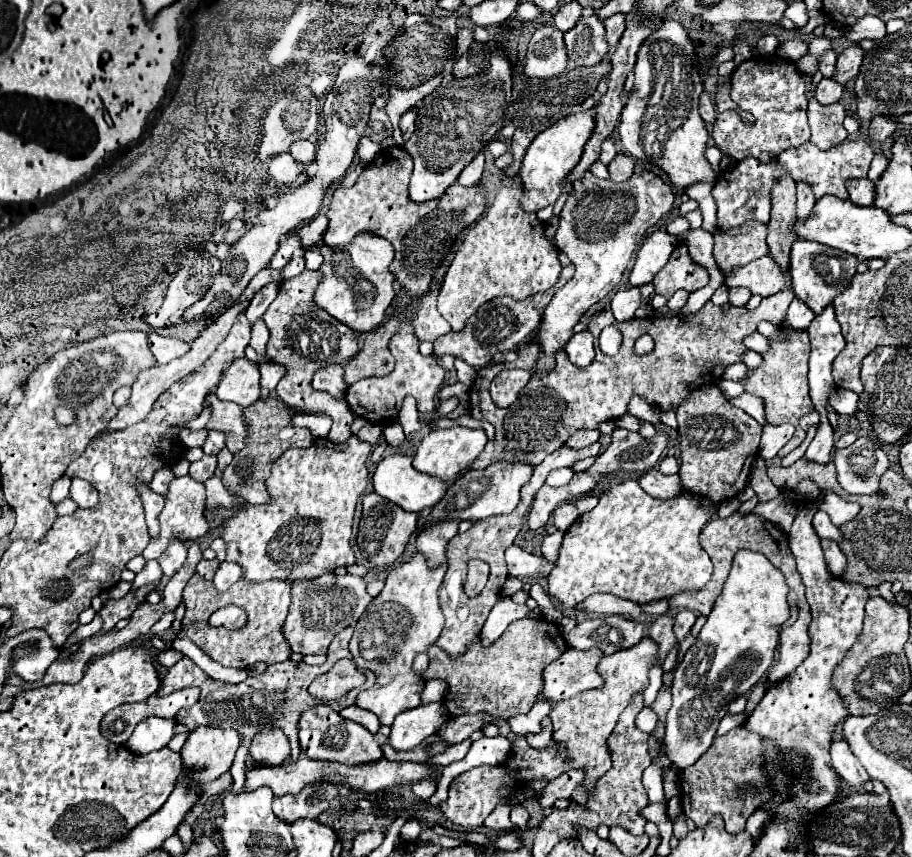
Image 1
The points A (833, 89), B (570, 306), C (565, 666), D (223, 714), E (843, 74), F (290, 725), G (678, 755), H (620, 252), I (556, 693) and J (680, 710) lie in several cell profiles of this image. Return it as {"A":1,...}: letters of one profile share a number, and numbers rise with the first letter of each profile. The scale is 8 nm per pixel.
{"A":1,"B":2,"C":3,"D":4,"E":5,"F":4,"G":6,"H":2,"I":3,"J":6}

